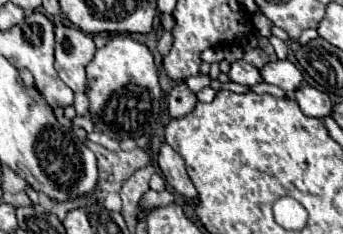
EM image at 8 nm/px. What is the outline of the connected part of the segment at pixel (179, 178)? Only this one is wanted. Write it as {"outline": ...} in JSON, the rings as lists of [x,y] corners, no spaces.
{"outline":[[[161,144],[159,154],[157,154],[157,164],[159,164],[165,180],[167,180],[179,194],[183,194],[187,200],[195,200],[195,198],[197,198],[197,190],[195,190],[193,182],[189,180],[189,176],[187,176],[187,172],[185,172],[183,158],[181,158],[169,144]]]}

